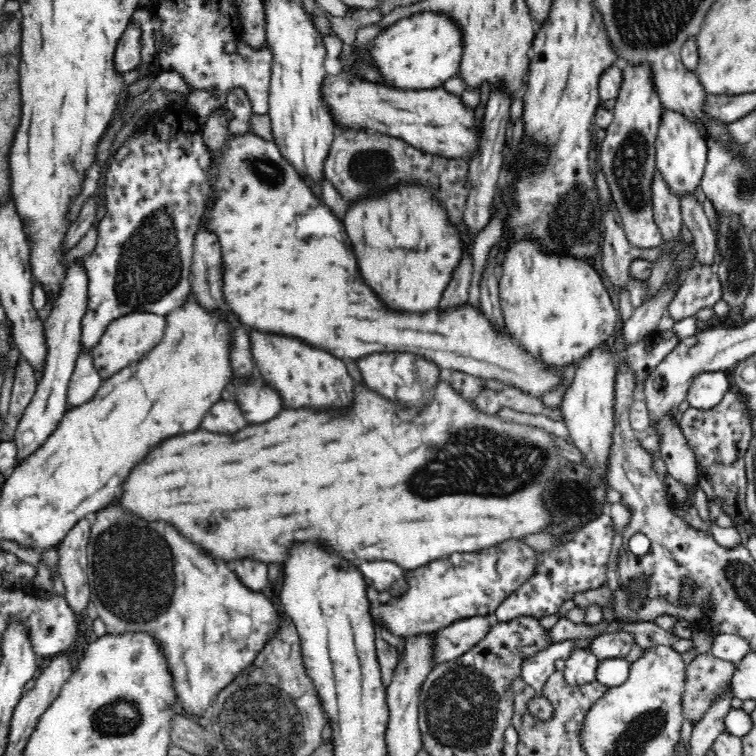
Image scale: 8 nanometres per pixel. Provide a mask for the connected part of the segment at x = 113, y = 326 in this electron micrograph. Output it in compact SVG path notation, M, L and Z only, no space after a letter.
M134 312L110 322L106 327L106 332L101 336L99 344L91 353L94 368L98 371L100 378L106 380L110 376L114 376L118 370L144 358L162 340L164 330L166 330L166 317L152 312Z

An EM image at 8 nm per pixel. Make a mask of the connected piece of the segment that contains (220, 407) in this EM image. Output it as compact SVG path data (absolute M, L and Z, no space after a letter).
M220 399L208 410L206 418L202 420L202 428L218 434L236 434L246 426L246 420L242 416L242 409L231 400Z

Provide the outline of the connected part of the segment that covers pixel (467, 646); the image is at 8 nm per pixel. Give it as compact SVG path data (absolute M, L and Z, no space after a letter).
M492 615L474 616L454 622L436 632L432 647L434 666L468 652L486 637L494 623L496 624L496 618Z

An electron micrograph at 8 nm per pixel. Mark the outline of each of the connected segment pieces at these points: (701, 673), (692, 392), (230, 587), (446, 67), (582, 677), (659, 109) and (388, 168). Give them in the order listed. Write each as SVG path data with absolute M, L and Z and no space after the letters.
M711 651L697 655L687 666L685 692L681 700L684 719L695 725L703 714L710 710L719 695L729 690L734 670L736 670L735 663L722 660L714 656Z
M729 371L704 372L694 378L685 399L698 410L714 408L724 398L729 383Z
M118 506L96 512L87 546L87 578L90 600L106 625L106 633L147 632L157 637L173 676L176 699L188 716L204 716L212 699L242 670L254 664L258 652L279 630L281 616L274 603L244 586L224 562L210 558L204 550L190 544L170 524L144 522Z
M416 12L396 21L371 40L369 56L376 71L384 79L383 85L397 90L431 90L443 87L444 82L460 72L463 53L462 33L459 26L445 14L439 12Z
M589 647L579 648L565 660L564 678L568 685L579 686L596 679L598 660L591 654Z
M629 64L623 71L623 82L618 97L611 104L613 122L606 129L606 136L599 146L599 166L609 184L616 209L622 217L622 226L628 242L638 250L656 248L661 242L660 227L654 221L650 184L654 178L655 146L658 126L664 109L654 89L654 75L647 64Z
M338 128L335 140L333 141L330 152L324 160L324 174L325 178L329 180L330 184L338 190L340 196L346 200L346 205L354 205L360 198L368 198L370 194L386 194L402 184L421 184L425 186L431 193L435 200L444 207L448 221L452 225L461 226L463 223L463 214L466 210L468 187L466 178L469 173L469 161L460 158L446 158L430 153L422 152L410 145L406 145L399 139L391 138L390 136L378 133L369 134L364 131L356 131L352 128Z

